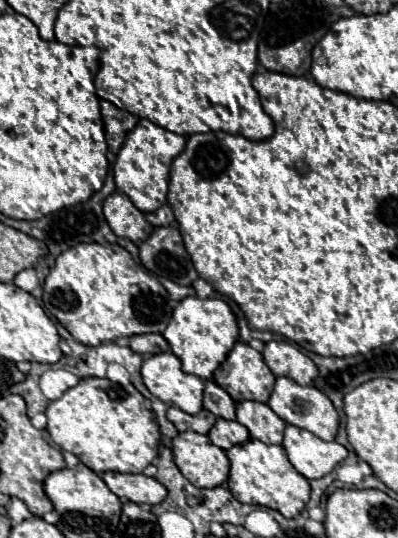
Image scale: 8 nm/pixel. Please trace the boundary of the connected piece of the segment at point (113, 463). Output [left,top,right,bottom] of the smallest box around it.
[45,378,161,474]

